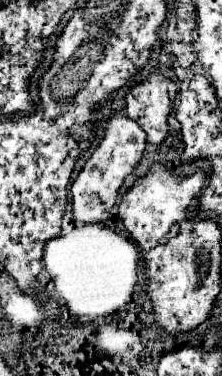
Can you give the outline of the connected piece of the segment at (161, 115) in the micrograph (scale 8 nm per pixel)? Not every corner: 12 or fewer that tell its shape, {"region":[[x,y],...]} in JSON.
{"region":[[160,70],[128,88],[126,116],[150,144],[168,136],[176,84]]}

